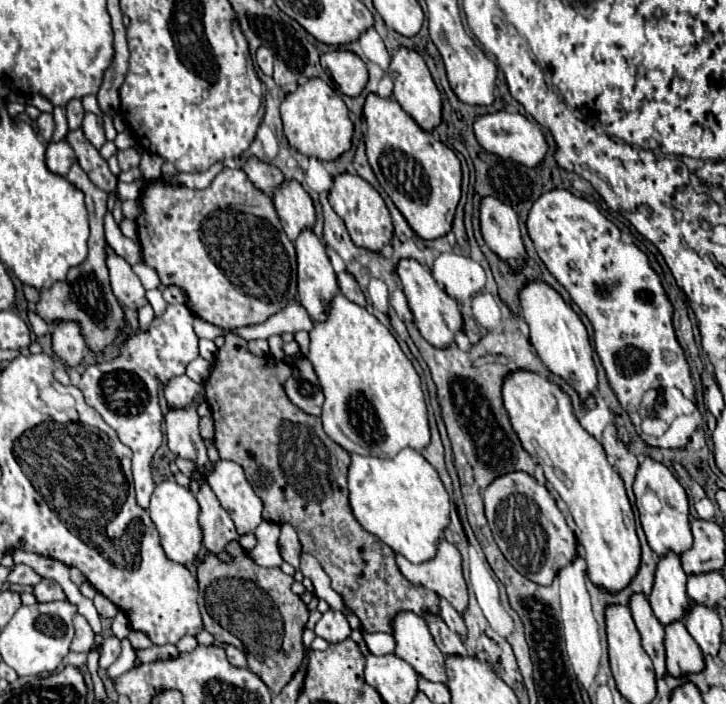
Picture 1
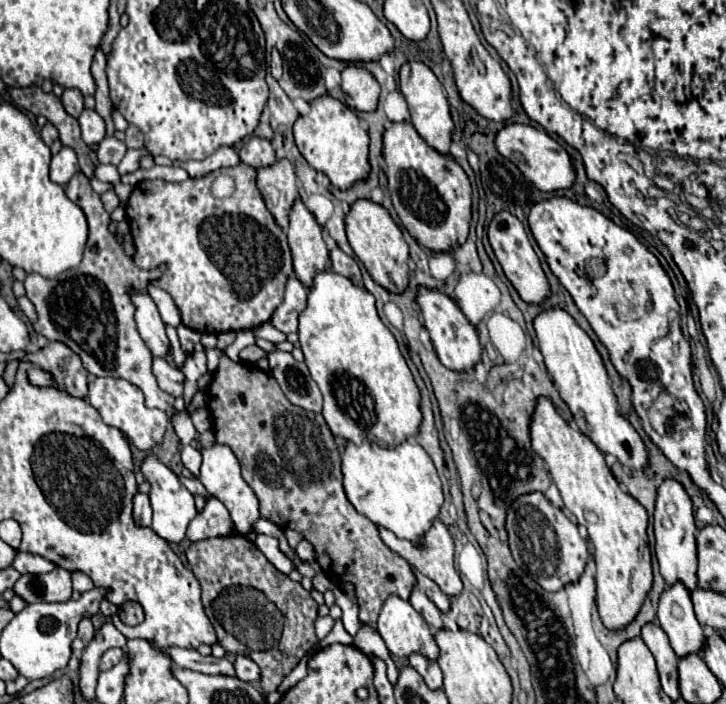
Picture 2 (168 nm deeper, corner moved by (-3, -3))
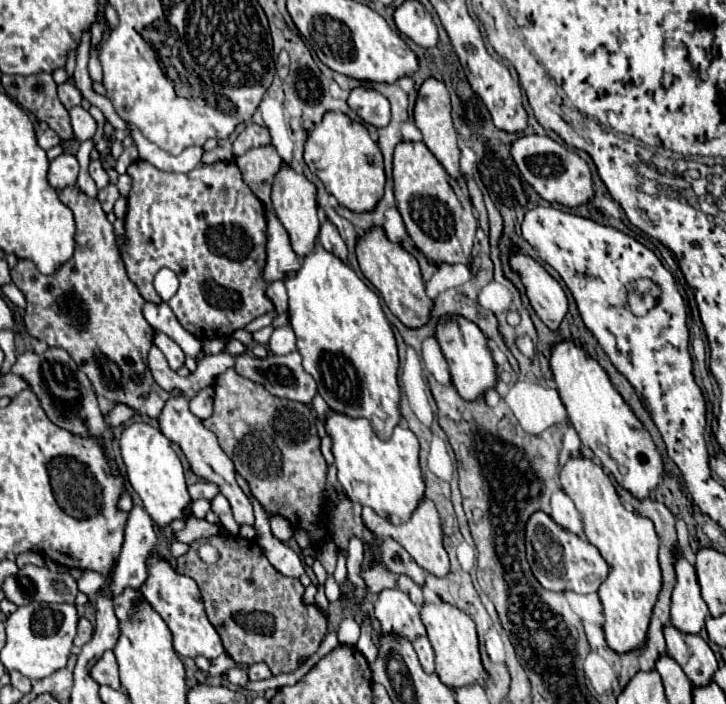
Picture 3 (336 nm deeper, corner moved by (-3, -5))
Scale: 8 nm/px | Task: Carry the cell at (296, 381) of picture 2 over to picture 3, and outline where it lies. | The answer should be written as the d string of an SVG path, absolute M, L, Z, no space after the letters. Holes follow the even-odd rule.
M298 351L288 353L288 355L266 355L264 359L258 359L254 355L242 353L236 357L234 369L238 375L242 375L244 379L250 379L254 383L264 385L264 389L268 389L272 395L276 397L286 397L292 401L300 401L300 403L310 403L312 397L316 395L316 383L312 379L310 373L304 371L302 367L302 357Z

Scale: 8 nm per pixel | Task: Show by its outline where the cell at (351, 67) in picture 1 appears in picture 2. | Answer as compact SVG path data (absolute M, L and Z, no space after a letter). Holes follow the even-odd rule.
M346 65L346 69L340 71L342 77L342 91L350 97L346 97L346 105L356 111L374 111L380 95L380 85L376 79L372 79L372 73L364 67Z

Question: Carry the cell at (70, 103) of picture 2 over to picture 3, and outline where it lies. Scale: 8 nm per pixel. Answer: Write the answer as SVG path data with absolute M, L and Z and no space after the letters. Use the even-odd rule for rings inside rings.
M70 83L58 85L58 97L60 97L60 101L62 101L62 105L66 109L72 109L72 107L80 105L80 101L82 101L82 93L74 85L70 85Z

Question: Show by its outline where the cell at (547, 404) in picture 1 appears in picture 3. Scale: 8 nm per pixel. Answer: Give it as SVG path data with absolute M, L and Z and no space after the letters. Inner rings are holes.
M588 457L568 459L560 471L562 491L574 501L582 515L586 539L598 547L610 565L608 579L600 585L598 597L604 607L604 633L608 647L622 655L646 645L646 633L652 609L662 589L662 573L658 563L658 535L650 519L624 509L608 475Z

